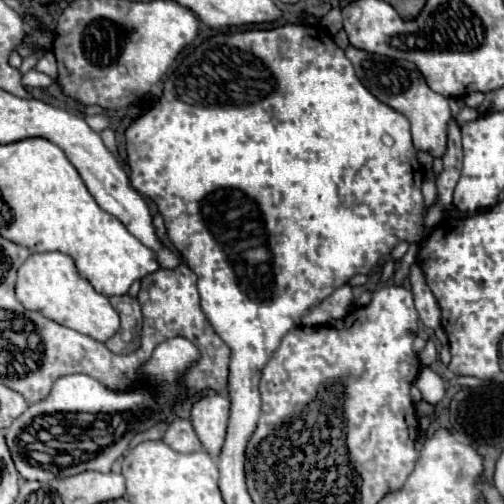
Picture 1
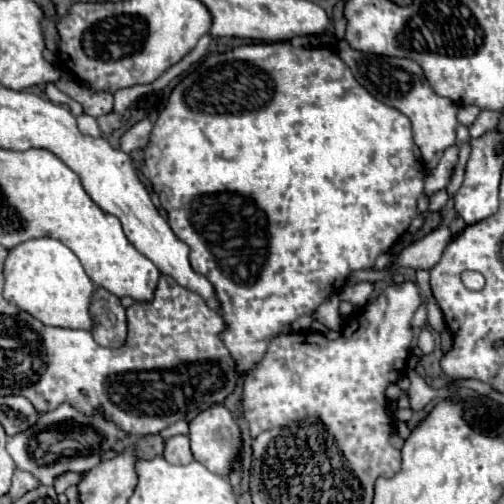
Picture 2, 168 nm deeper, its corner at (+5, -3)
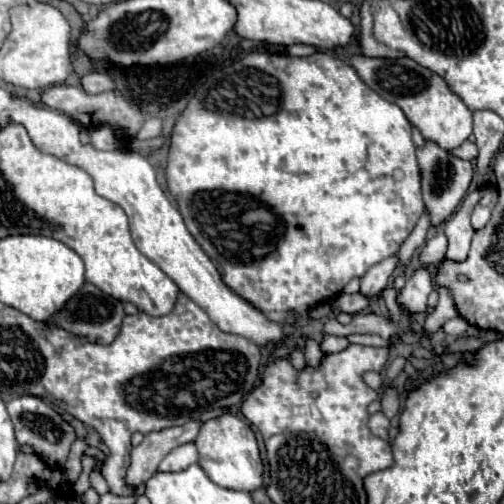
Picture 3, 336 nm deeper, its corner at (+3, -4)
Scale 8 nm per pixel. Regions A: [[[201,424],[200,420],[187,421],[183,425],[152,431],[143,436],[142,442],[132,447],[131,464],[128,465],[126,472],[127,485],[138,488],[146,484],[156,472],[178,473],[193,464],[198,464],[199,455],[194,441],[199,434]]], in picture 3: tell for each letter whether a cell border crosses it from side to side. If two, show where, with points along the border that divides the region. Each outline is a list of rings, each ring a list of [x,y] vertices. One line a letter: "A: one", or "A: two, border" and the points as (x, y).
A: two, border (193, 443), (185, 442), (176, 446), (158, 464), (158, 471)

